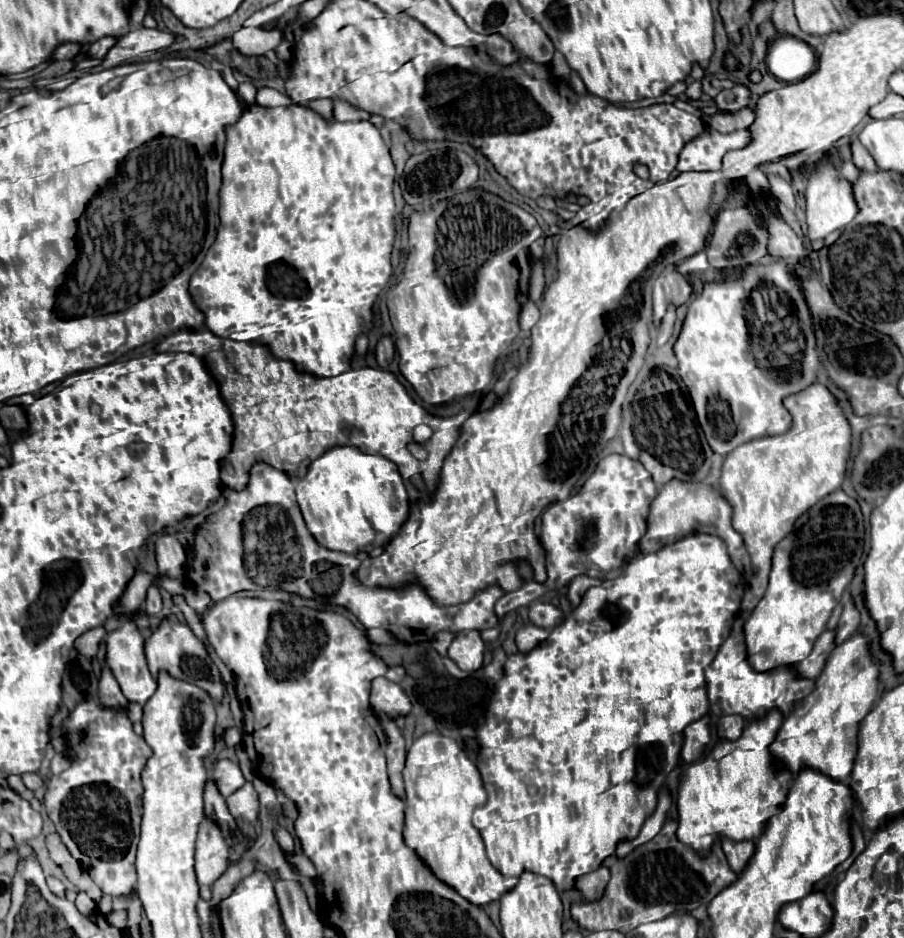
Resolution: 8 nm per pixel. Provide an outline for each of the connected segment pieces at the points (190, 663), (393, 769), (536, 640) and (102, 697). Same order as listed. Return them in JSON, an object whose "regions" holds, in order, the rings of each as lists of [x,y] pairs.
{"regions":[[[[163,619],[159,627],[151,633],[151,637],[145,641],[145,657],[147,657],[147,665],[153,677],[157,678],[158,671],[165,669],[171,677],[205,689],[213,697],[213,701],[221,699],[223,695],[221,675],[217,667],[213,665],[213,661],[209,659],[203,643],[193,635],[193,631],[187,625],[175,623],[171,619]]],[[[379,713],[385,735],[387,735],[387,773],[389,773],[389,783],[391,783],[391,791],[399,797],[405,799],[405,789],[403,789],[403,765],[405,765],[405,739],[401,735],[401,731],[397,729],[397,725],[393,723],[393,719],[389,719],[385,713]]],[[[525,625],[517,631],[515,635],[515,645],[517,645],[517,651],[519,653],[529,653],[533,651],[541,641],[545,641],[549,637],[549,631],[543,629],[543,627],[537,627],[537,625]]],[[[107,665],[101,667],[101,679],[99,679],[99,703],[103,707],[113,707],[113,709],[127,709],[129,701],[123,697],[111,669]]]]}

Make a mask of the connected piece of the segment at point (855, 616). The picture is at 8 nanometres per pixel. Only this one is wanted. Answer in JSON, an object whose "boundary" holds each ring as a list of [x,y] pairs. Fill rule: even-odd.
{"boundary":[[[847,601],[843,615],[839,619],[839,625],[837,625],[837,643],[843,643],[847,637],[851,637],[857,631],[859,617],[861,617],[859,609],[853,605],[853,601]]]}

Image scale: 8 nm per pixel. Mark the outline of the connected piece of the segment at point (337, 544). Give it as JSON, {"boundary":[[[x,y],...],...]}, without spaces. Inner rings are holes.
{"boundary":[[[333,447],[309,465],[303,479],[297,481],[297,503],[313,537],[331,551],[369,553],[375,547],[385,547],[403,527],[409,517],[409,497],[397,465],[381,455],[367,455],[355,447]]]}

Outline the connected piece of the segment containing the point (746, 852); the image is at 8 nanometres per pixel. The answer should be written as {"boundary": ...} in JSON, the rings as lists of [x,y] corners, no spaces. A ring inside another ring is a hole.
{"boundary":[[[723,839],[721,841],[723,851],[727,855],[727,861],[731,865],[731,869],[735,873],[741,873],[747,865],[747,861],[751,859],[751,855],[755,853],[755,845],[751,841],[731,841],[731,839]]]}

